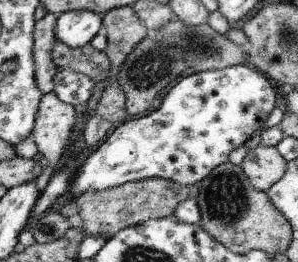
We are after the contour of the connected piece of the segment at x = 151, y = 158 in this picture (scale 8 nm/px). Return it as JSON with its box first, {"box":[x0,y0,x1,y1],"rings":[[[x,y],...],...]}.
{"box":[51,63,278,211],"rings":[[[247,63],[219,70],[193,72],[181,78],[164,95],[154,111],[136,119],[124,119],[124,122],[84,159],[72,175],[68,191],[56,197],[51,209],[58,211],[65,202],[74,200],[86,191],[102,191],[128,181],[146,178],[162,178],[183,186],[197,185],[202,179],[206,179],[206,175],[210,175],[214,167],[228,162],[229,153],[249,140],[254,131],[262,129],[266,117],[277,105],[278,95],[273,86],[269,78]]]}

